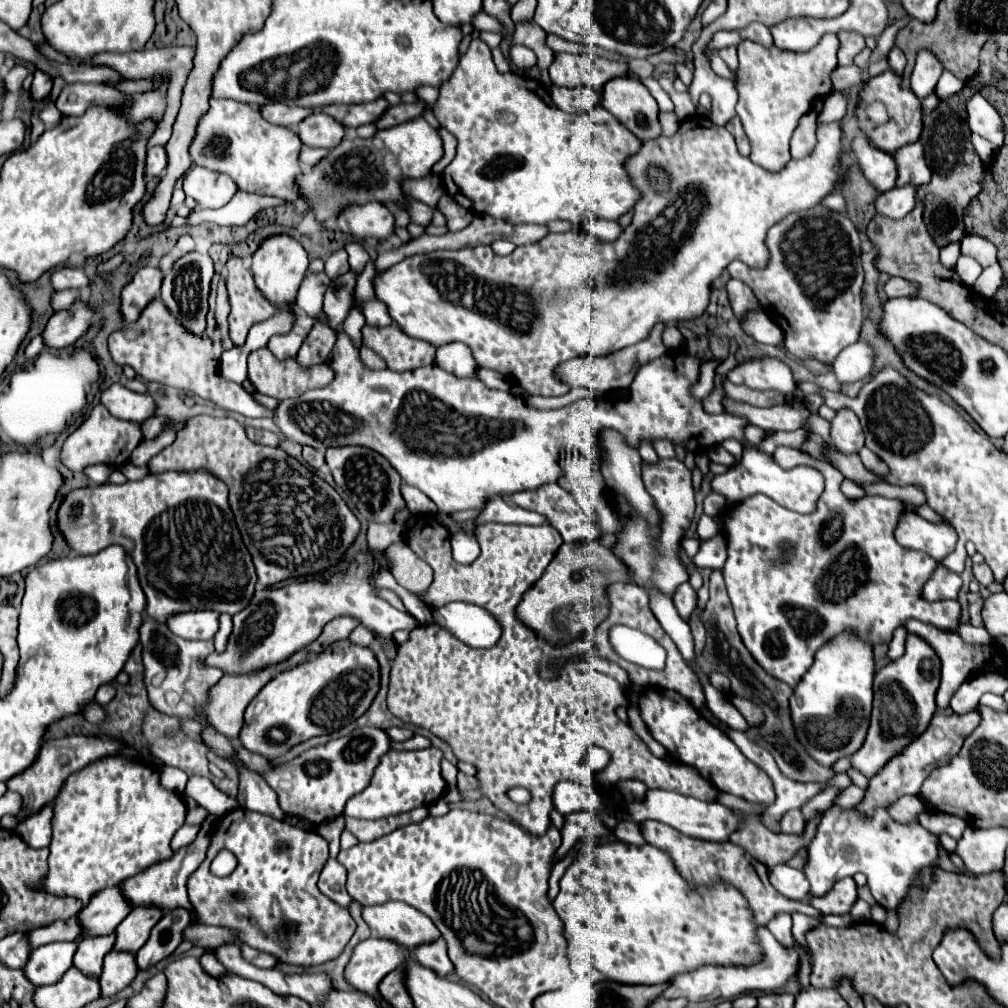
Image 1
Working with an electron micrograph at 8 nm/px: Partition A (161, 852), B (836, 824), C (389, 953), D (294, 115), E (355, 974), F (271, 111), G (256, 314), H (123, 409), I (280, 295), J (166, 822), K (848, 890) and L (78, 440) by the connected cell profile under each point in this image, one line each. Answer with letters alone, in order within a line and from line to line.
A J
B
C E
D F
G
H
I
K
L

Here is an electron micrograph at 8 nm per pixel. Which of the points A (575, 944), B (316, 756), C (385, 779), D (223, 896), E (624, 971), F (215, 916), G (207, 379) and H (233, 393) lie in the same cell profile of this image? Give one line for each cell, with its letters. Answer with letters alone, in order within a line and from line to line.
A E
B
C
D F
G H

